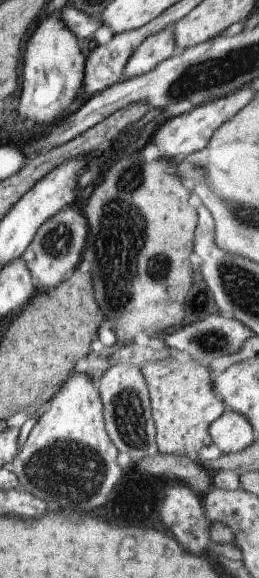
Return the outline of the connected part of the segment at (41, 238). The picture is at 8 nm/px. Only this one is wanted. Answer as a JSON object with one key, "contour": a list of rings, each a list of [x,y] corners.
{"contour":[[[71,206],[63,208],[47,221],[43,221],[37,233],[21,254],[21,259],[29,271],[35,290],[43,291],[57,287],[77,267],[87,239],[87,221],[82,212]]]}

